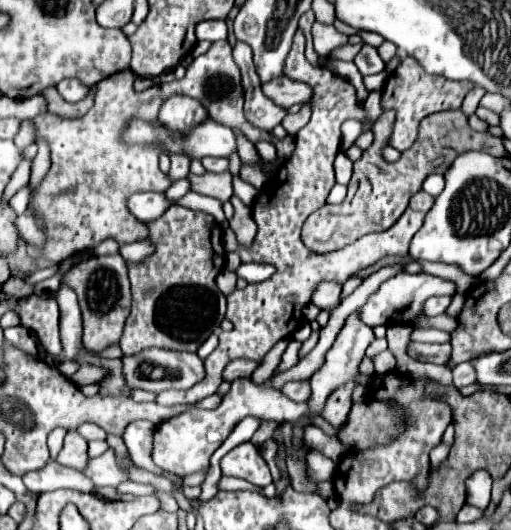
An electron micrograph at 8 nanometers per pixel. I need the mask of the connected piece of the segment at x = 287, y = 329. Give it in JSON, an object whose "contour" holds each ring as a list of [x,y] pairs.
{"contour":[[[296,30],[292,50],[284,62],[284,74],[292,80],[302,80],[314,88],[312,96],[312,118],[310,122],[296,134],[296,150],[290,160],[286,160],[276,174],[270,178],[270,182],[264,184],[260,190],[260,196],[254,200],[252,206],[252,218],[258,224],[258,234],[254,238],[254,244],[250,248],[238,246],[238,256],[243,262],[266,262],[276,266],[276,274],[264,282],[248,284],[244,290],[234,290],[228,296],[228,312],[226,318],[232,320],[234,328],[232,332],[220,332],[220,344],[216,350],[204,360],[206,364],[206,378],[200,380],[196,386],[176,392],[160,392],[156,394],[156,404],[162,406],[176,406],[176,404],[196,404],[204,400],[206,396],[212,396],[220,382],[222,382],[222,370],[230,360],[236,358],[248,358],[260,362],[264,354],[282,338],[288,338],[294,334],[298,324],[302,322],[302,308],[310,302],[312,290],[322,280],[338,280],[346,282],[350,274],[354,274],[360,268],[366,268],[386,254],[406,254],[412,236],[420,230],[424,216],[432,208],[434,196],[426,192],[416,192],[410,198],[410,204],[406,212],[400,216],[396,226],[378,232],[378,234],[366,234],[364,238],[356,240],[354,244],[348,244],[342,250],[334,250],[328,254],[316,254],[310,252],[302,240],[300,230],[306,218],[326,204],[326,198],[334,186],[334,158],[340,150],[340,126],[348,118],[358,118],[364,122],[364,108],[356,100],[354,86],[346,82],[344,78],[332,74],[328,68],[312,66],[304,58],[304,34],[302,30]]]}

